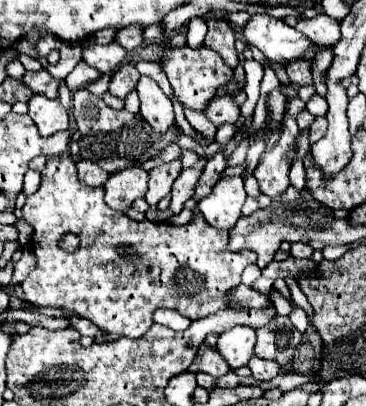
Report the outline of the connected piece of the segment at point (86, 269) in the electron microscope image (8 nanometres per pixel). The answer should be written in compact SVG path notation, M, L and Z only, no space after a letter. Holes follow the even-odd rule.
M61 155L61 157L49 157L47 159L47 167L41 171L41 185L35 193L27 195L27 201L23 205L23 219L33 227L33 253L37 255L37 267L29 273L29 277L21 283L21 289L25 293L25 299L39 305L39 307L57 307L57 309L65 309L65 311L71 311L73 315L77 317L85 317L89 321L93 321L101 331L105 333L119 333L123 337L141 337L153 323L153 311L159 309L159 307L169 307L169 309L177 309L181 315L189 317L191 321L195 319L201 319L201 317L207 317L223 307L239 307L235 301L231 301L227 297L229 289L237 287L241 283L241 271L249 265L249 263L255 263L257 255L253 251L229 251L227 249L227 241L229 241L229 233L227 231L217 231L215 227L209 227L209 223L205 223L205 219L201 219L201 213L195 213L195 219L189 223L189 225L169 225L169 223L153 223L153 221L133 221L129 219L127 215L123 213L117 213L113 209L109 209L109 205L103 201L105 197L105 189L103 187L89 187L85 183L81 183L77 179L77 169L75 169L75 163L69 155ZM65 233L79 233L79 239L81 239L81 245L75 253L65 253L63 249L57 247L57 241L61 235Z

